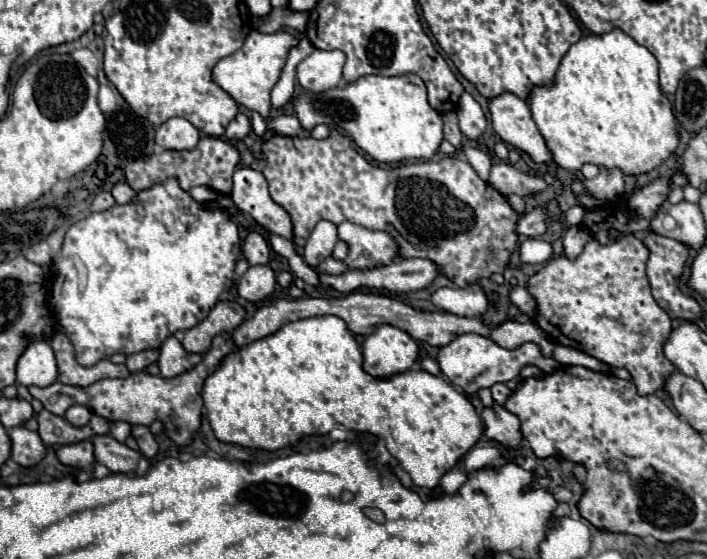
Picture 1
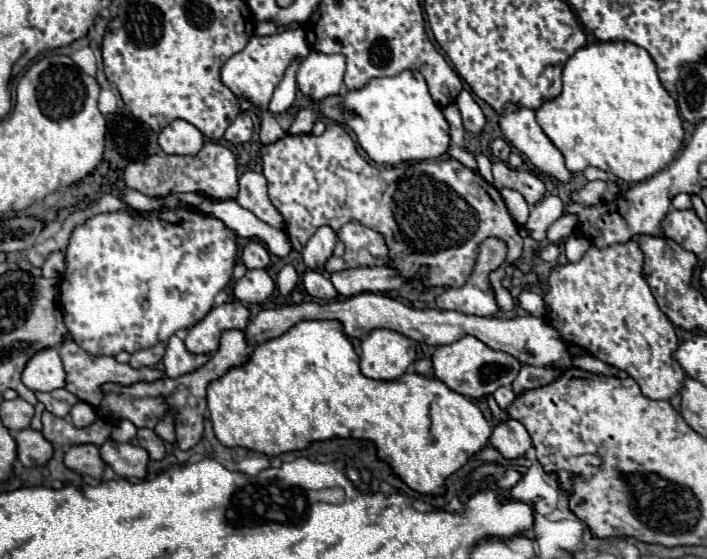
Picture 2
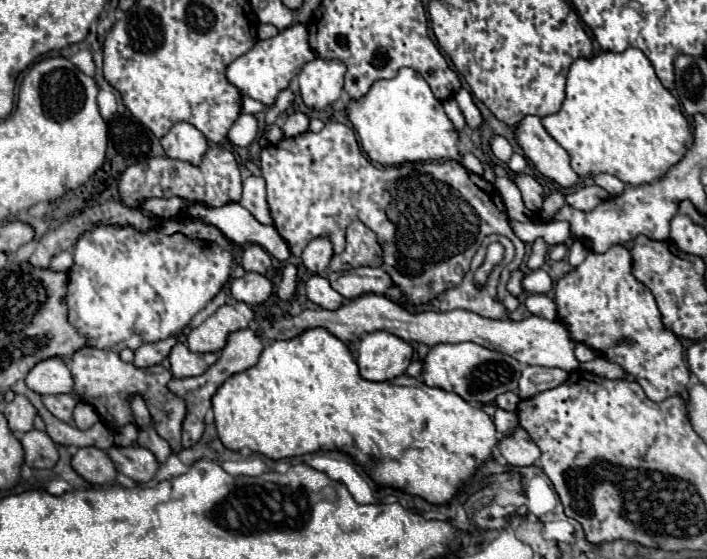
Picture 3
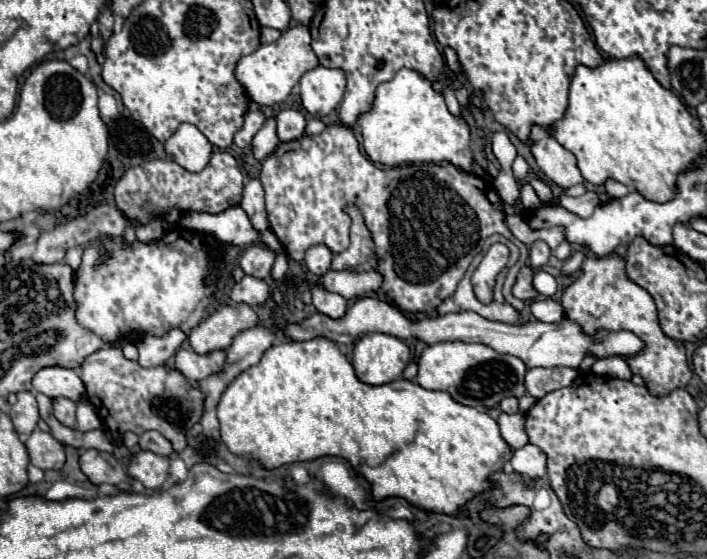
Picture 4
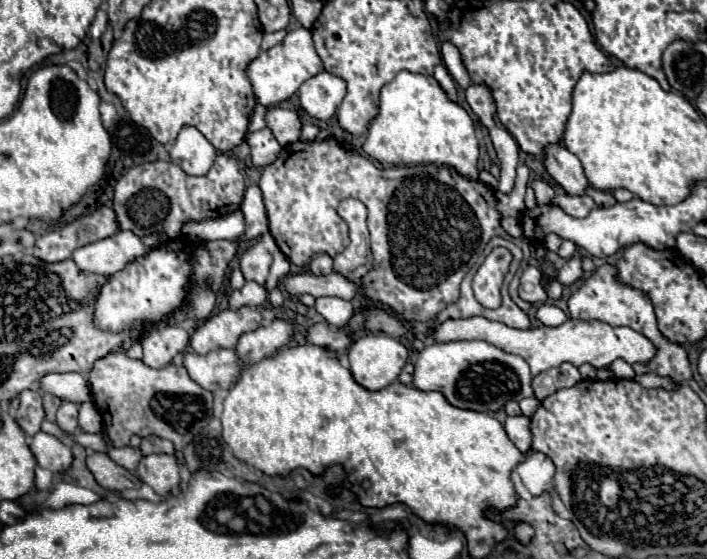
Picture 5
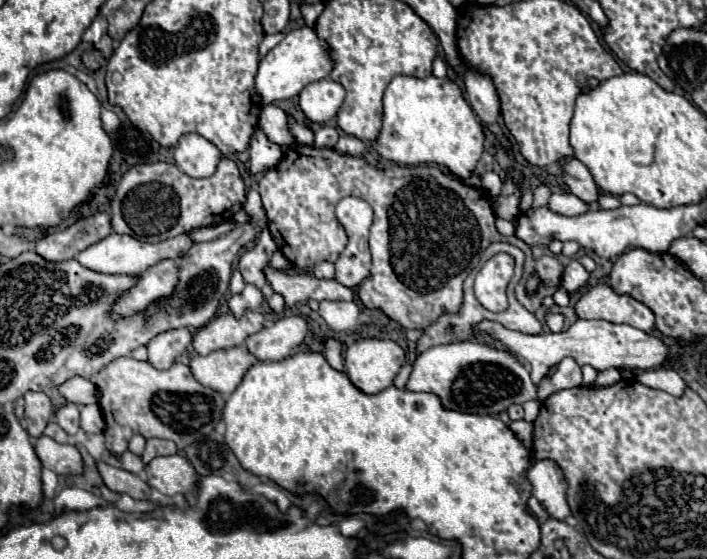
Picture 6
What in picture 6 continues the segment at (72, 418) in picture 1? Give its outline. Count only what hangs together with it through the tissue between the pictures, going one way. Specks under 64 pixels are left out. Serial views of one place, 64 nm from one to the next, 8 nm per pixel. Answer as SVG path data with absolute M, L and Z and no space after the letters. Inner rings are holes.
M88 404L80 408L80 426L86 434L100 434L104 430L104 420L98 404Z

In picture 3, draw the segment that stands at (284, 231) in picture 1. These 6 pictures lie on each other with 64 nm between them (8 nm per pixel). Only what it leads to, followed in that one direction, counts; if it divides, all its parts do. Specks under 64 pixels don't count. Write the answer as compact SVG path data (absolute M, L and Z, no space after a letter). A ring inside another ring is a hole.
M248 176L244 180L244 190L240 204L250 210L262 224L272 224L270 208L266 202L266 188L264 188L264 178L262 176Z

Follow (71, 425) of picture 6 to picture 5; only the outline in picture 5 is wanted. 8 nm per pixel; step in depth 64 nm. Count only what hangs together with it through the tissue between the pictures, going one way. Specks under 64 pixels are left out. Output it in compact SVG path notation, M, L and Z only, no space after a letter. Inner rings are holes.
M62 402L56 412L58 426L68 432L68 428L78 428L78 406L72 402Z

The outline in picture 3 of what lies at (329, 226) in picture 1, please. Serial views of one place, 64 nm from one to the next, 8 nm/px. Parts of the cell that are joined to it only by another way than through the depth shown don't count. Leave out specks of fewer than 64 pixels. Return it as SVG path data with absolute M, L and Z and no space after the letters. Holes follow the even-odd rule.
M326 236L314 238L302 252L302 262L312 274L328 272L330 260L332 260L332 244Z

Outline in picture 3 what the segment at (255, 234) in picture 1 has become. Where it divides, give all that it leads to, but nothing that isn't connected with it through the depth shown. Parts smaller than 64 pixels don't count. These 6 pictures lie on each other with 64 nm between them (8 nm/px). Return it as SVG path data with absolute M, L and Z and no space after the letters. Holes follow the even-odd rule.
M250 244L244 254L242 254L242 266L246 272L258 272L258 274L266 274L268 268L272 266L272 258L270 254L258 246L258 244Z

